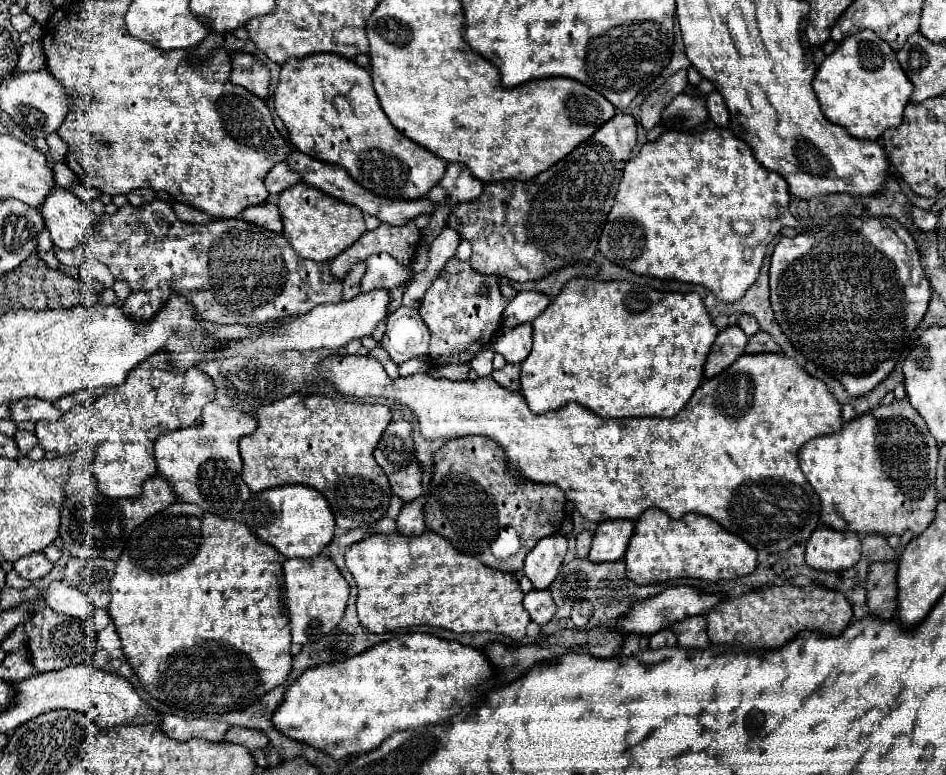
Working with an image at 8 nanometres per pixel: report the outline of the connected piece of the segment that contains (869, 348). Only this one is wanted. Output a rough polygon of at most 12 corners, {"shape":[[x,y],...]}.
{"shape":[[840,215],[782,237],[770,299],[854,397],[928,309],[912,235]]}

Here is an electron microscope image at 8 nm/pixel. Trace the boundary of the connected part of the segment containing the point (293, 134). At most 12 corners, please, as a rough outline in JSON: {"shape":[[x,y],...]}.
{"shape":[[288,59],[274,109],[298,151],[376,195],[424,197],[444,159],[388,121],[370,71]]}

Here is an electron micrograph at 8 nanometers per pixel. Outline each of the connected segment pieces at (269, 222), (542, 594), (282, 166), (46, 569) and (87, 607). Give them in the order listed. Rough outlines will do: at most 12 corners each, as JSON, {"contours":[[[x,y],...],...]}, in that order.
{"contours":[[[276,203],[248,207],[242,219],[282,233]],[[532,589],[524,609],[540,627],[556,613],[552,595]],[[288,163],[278,165],[268,173],[266,187],[270,195],[300,183],[298,171]],[[44,553],[18,559],[14,571],[36,581],[52,571]],[[54,581],[44,591],[50,609],[78,619],[92,617],[80,589]]]}

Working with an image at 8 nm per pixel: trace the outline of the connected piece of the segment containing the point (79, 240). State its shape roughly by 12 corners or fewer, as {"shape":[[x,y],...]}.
{"shape":[[64,187],[42,217],[54,245],[74,249],[96,231],[96,215]]}

